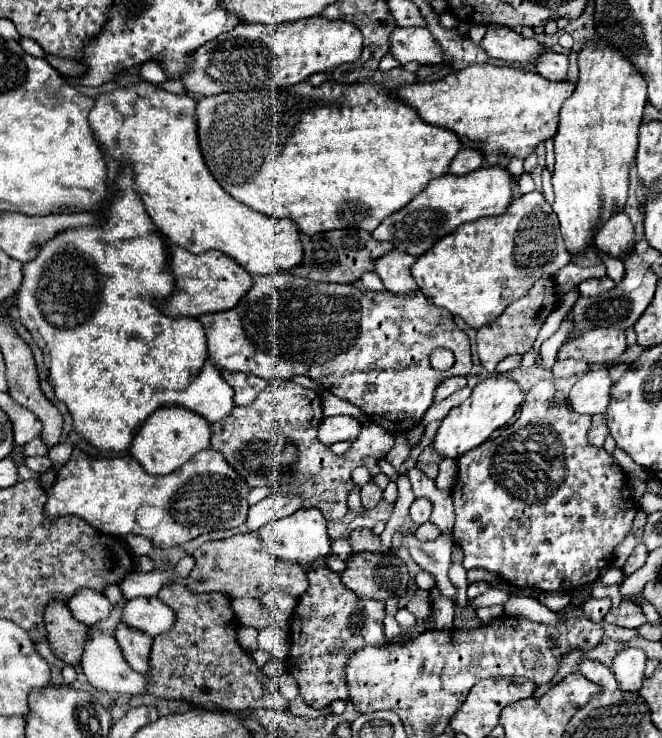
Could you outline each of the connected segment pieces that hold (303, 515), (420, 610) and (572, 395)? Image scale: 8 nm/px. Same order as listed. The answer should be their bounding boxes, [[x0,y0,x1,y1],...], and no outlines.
[[259,508,331,566],[405,590,431,620],[569,368,611,414]]

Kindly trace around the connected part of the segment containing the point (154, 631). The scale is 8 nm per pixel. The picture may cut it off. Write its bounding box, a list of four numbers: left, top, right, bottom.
[121,596,175,636]

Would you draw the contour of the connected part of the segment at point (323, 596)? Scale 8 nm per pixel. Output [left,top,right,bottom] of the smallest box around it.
[287,566,385,708]

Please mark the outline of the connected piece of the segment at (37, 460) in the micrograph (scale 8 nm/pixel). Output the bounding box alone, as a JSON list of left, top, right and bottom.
[23,456,51,474]

